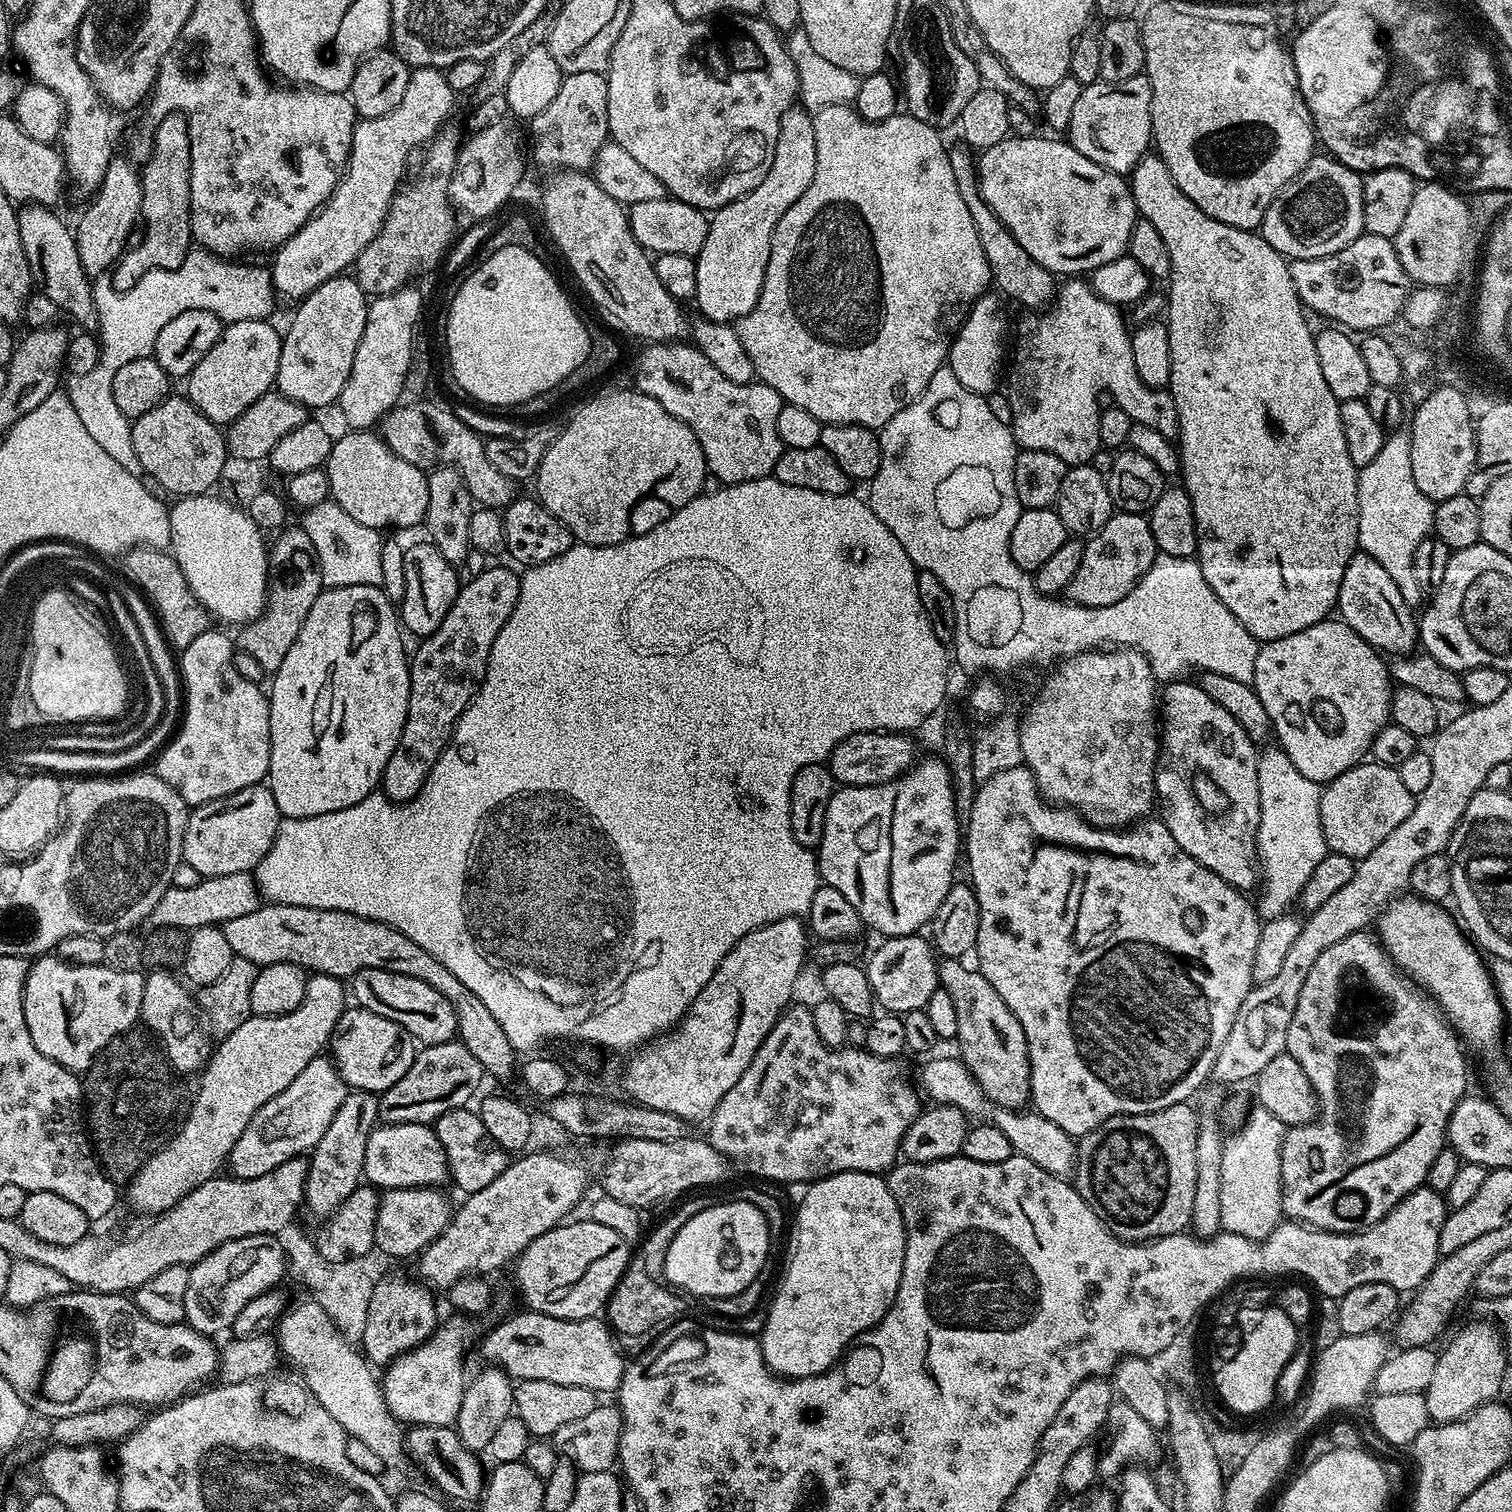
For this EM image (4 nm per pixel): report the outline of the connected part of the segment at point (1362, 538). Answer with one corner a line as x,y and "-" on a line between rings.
1404,430
1395,431
1385,439
1382,450
1378,450
1378,458
1358,472
1358,548
1372,556
1374,562
1381,564
1386,574
1394,578
1394,586
1398,586
1409,606
1416,606
1422,599
1418,582
1414,582
1414,550
1418,550
1418,542
1428,539
1435,517
1434,501
1426,498
1426,494
1418,490
1418,482
1414,482
1411,435

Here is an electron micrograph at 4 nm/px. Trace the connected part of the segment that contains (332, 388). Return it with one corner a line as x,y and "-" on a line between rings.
348,274
332,277
299,301
297,308
300,309
292,316
288,336
286,332
280,342
275,391
290,398
295,404
300,404
305,410
324,408
327,404
335,405
346,386
346,378
350,378
350,366
354,366
354,354
358,350
362,330
366,330
369,303
369,297
360,289
356,279

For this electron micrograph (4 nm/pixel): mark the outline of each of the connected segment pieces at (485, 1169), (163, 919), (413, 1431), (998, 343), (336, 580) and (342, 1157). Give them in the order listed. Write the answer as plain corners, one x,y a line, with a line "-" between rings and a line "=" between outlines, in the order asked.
471,1107
455,1108
442,1114
434,1122
438,1142
442,1142
442,1150
448,1159
448,1175
451,1183
456,1183
461,1188
461,1193
471,1194
484,1187
490,1186
502,1170
510,1163
509,1153
498,1147
494,1138
486,1134
486,1126
482,1126
479,1111
=
252,872
222,874
202,878
194,886
168,888
166,894
158,898
158,906
154,906
150,920
157,928
174,926
191,930
207,924
222,926
230,922
230,918
242,918
242,914
250,914
250,910
259,908
261,903
260,887
256,885
256,877
=
425,1424
409,1427
406,1432
406,1451
409,1461
417,1464
436,1483
437,1493
443,1494
449,1501
479,1501
486,1483
486,1468
480,1465
481,1457
464,1445
455,1427
=
985,293
983,296
980,296
979,299
975,301
973,305
969,307
967,314
965,315
964,323
961,324
959,331
953,337
952,345
949,348
949,359
948,359
948,367
951,369
955,377
958,378
959,382
961,382
962,386
966,386
968,390
974,393
978,393
980,395
986,396
988,393
995,391
997,389
998,376
1002,374
1002,368
1000,372
1000,364
1002,362
1002,354
1004,352
1004,310
1002,308
1001,302
994,296
993,293
=
329,498
318,506
303,513
302,527
310,536
310,542
318,550
321,578
324,588
341,588
342,586
380,587
382,582
382,546
384,540
377,529
362,526
=
359,1090
349,1091
348,1096
338,1106
338,1114
334,1114
334,1122
326,1126
326,1134
312,1149
310,1163
308,1165
308,1177
304,1183
303,1207
319,1222
327,1221
337,1210
354,1194
354,1190
360,1187
364,1175
364,1159
366,1158
366,1142
370,1138
373,1128
377,1127
380,1118
380,1102
377,1093
362,1092

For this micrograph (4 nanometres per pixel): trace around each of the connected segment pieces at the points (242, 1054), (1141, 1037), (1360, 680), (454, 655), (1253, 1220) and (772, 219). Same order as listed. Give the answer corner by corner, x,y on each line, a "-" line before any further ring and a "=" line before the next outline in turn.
309,975
306,994
293,1012
281,1016
251,1015
242,1026
223,1037
217,1043
220,1044
217,1048
215,1045
207,1064
199,1073
200,1085
196,1088
192,1109
189,1112
187,1109
178,1131
127,1181
129,1206
136,1212
159,1214
186,1198
186,1194
190,1194
190,1190
194,1190
202,1182
213,1179
225,1167
234,1142
242,1138
242,1130
250,1126
250,1118
254,1118
254,1114
259,1108
266,1106
270,1098
282,1094
282,1090
286,1090
286,1086
290,1086
290,1082
294,1082
294,1078
298,1078
298,1074
302,1074
302,1070
310,1066
315,1056
321,1055
329,1047
334,1026
346,1007
344,996
346,1000
346,984
341,977
=
1023,766
1007,768
1001,772
996,772
976,788
973,808
966,819
966,831
962,836
962,848
966,853
966,860
968,856
968,872
972,875
970,883
972,889
976,892
978,906
980,907
978,938
976,939
974,957
976,956
979,972
985,976
986,981
990,982
994,990
1001,995
1006,1006
1010,1008
1015,1018
1018,1018
1018,1022
1022,1024
1022,1030
1025,1031
1026,1042
1029,1048
1031,1107
1039,1112
1042,1118
1050,1118
1050,1122
1054,1122
1054,1126
1062,1126
1062,1130
1066,1130
1068,1136
1079,1138
1090,1130
1094,1130
1112,1116
1133,1116
1134,1114
1162,1110
1166,1106
1174,1106
1175,1104
1191,1101
1200,1089
1209,1083
1212,1067
1222,1050
1222,1042
1226,1042
1226,1038
1230,1034
1230,1026
1234,1026
1234,1018
1238,1014
1238,1010
1242,1006
1246,994
1251,992
1254,987
1252,971
1254,970
1254,958
1258,950
1258,938
1260,937
1260,925
1262,923
1260,915
1256,913
1255,903
1251,899
1248,901
1244,897
1247,895
1243,891
1230,887
1225,880
1218,878
1218,874
1206,870
1195,858
1190,854
1186,854
1186,850
1182,850
1182,846
1178,846
1178,842
1174,842
1174,834
1170,834
1170,830
1163,820
1159,818
1137,820
1135,824
1125,827
1123,830
1097,828
1096,825
1089,824
1079,812
1071,807
1053,806
1051,803
1046,802
1044,797
1040,795
1040,791
1036,788
1036,780
1032,777
1032,771
=
1339,618
1320,620
1298,634
1260,644
1251,685
1269,715
1279,747
1315,784
1325,785
1369,755
1378,730
1389,723
1394,681
1385,657
=
488,566
477,576
465,579
460,586
459,594
454,598
446,618
442,618
442,626
434,630
434,634
423,637
419,641
420,649
410,656
410,702
406,722
402,726
402,734
398,738
398,746
394,754
390,754
390,762
386,762
382,777
382,791
393,804
406,804
422,790
425,778
430,774
434,762
448,747
452,739
452,730
456,727
456,719
468,709
468,703
475,698
476,691
484,681
486,666
490,658
490,650
494,646
494,638
498,638
498,630
506,626
510,614
514,614
514,606
518,602
521,573
515,567
494,568
=
1256,1106
1245,1116
1243,1124
1235,1129
1232,1137
1227,1137
1222,1154
1221,1170
1221,1225
1223,1231
1237,1232
1248,1240
1265,1240
1281,1223
1280,1206
1280,1151
1286,1125
1278,1122
1270,1110
=
803,106
788,108
786,114
782,114
782,126
778,126
778,142
766,178
748,195
711,213
706,242
702,242
702,250
694,257
698,270
694,304
700,307
699,315
703,319
727,324
754,310
766,278
774,230
782,214
806,194
806,186
810,186
814,178
818,150
814,147
812,117
813,113

